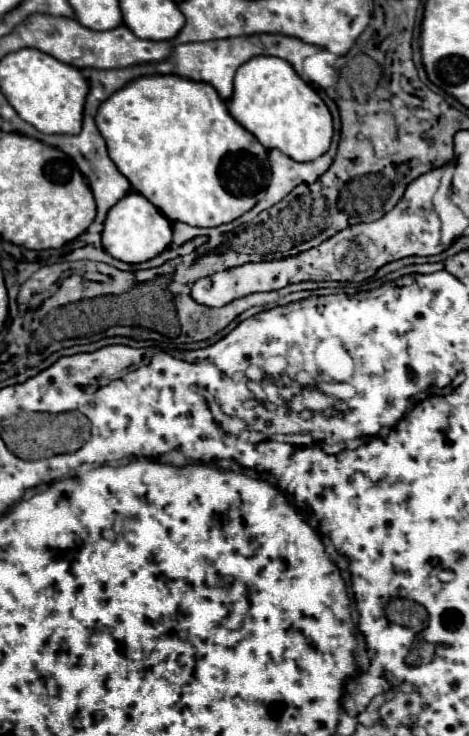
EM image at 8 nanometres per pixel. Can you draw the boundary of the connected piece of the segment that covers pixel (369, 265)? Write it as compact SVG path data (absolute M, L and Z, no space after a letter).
M436 168L428 174L416 178L408 184L402 200L384 214L380 220L370 224L356 224L328 238L316 248L300 252L298 256L270 260L270 262L248 262L236 268L228 268L216 272L212 276L200 278L192 284L190 296L208 308L222 308L224 304L254 294L254 292L270 292L280 290L292 282L324 282L324 280L342 280L342 282L362 282L376 274L378 268L392 260L400 260L406 256L432 256L440 254L444 246L440 244L440 218L432 206L432 196L440 186L444 170Z

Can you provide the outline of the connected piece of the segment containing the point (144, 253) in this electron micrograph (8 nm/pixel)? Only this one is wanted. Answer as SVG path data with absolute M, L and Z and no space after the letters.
M128 192L122 200L118 200L104 222L104 232L102 232L102 244L108 254L122 262L138 264L152 260L160 252L164 252L172 242L172 224L170 220L154 206L150 204L144 196L138 192Z

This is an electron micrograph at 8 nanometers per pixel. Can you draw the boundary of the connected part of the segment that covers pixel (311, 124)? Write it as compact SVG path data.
M256 56L242 64L234 76L234 94L228 100L228 110L266 150L278 148L296 162L316 160L330 148L332 116L328 106L286 60Z

